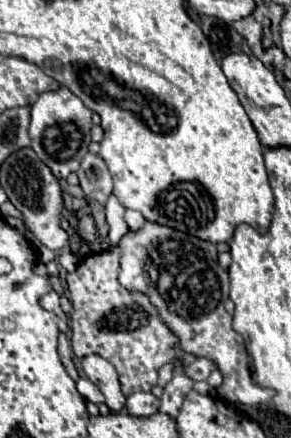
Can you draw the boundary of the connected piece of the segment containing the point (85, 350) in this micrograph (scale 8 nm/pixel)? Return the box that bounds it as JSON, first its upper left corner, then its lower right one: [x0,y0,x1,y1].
[66,247,178,395]

